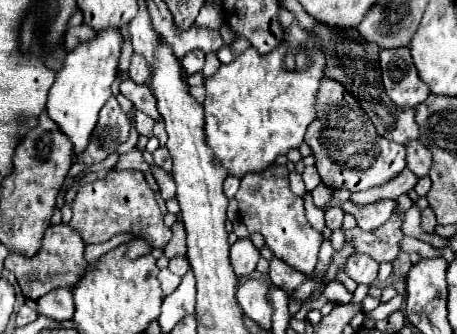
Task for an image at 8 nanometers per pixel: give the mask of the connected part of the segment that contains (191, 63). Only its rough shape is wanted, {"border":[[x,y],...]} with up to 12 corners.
{"border":[[192,51],[182,59],[186,77],[200,73],[204,53]]}

